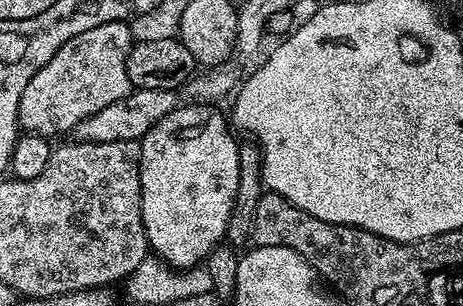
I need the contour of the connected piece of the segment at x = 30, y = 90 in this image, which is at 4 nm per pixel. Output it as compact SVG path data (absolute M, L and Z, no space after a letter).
M112 21L67 39L67 43L31 75L31 83L23 87L18 126L26 134L53 139L56 133L68 134L83 119L95 115L95 111L103 111L103 107L115 103L115 99L127 96L131 92L127 55L135 43L129 27L124 21Z

